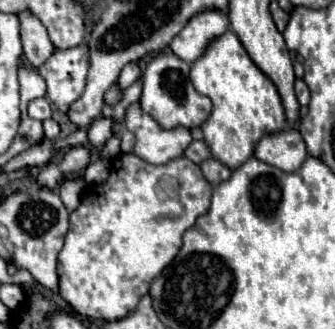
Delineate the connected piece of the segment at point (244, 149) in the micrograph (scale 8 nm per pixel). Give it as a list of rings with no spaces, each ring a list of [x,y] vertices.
[[[233,31],[217,37],[203,57],[191,65],[191,83],[213,101],[213,113],[201,129],[213,157],[223,161],[229,169],[253,157],[255,145],[267,133],[279,133],[287,127],[285,111],[273,81],[251,61]]]

